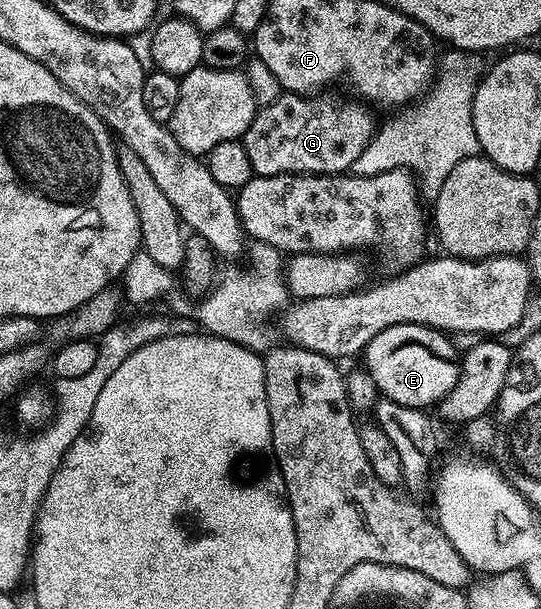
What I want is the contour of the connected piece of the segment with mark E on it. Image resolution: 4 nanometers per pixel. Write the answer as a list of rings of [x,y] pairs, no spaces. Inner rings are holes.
[[[427,325],[385,327],[385,331],[373,335],[373,339],[367,345],[365,367],[373,375],[373,383],[379,388],[380,394],[386,400],[396,401],[405,407],[426,410],[427,405],[438,406],[443,397],[449,395],[449,391],[453,391],[453,387],[459,378],[461,353],[460,350],[455,350],[455,345],[451,341],[454,340],[448,334],[437,329],[431,329]]]

